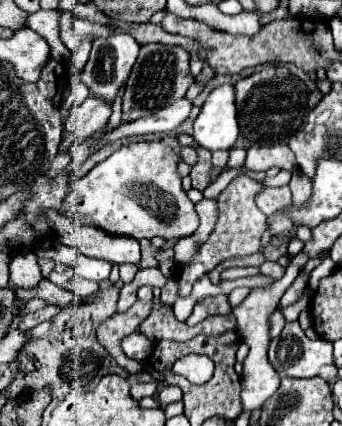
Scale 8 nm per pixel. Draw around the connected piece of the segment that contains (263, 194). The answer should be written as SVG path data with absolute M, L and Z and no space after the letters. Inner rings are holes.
M287 185L285 187L263 187L257 193L255 203L265 215L271 217L275 211L279 211L291 203L291 191Z

